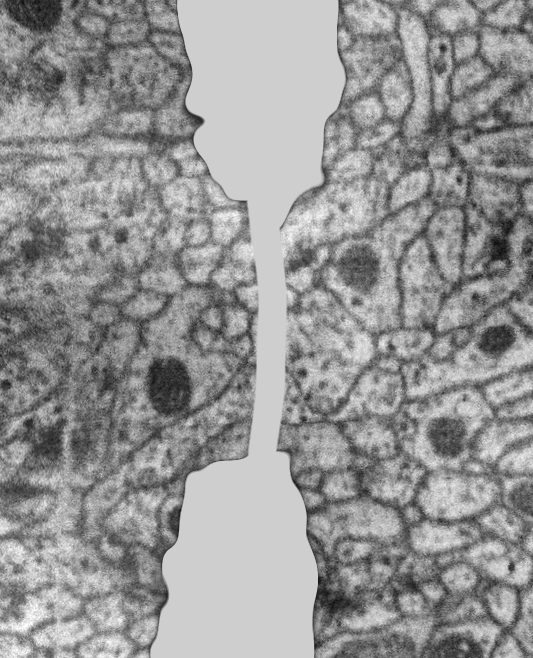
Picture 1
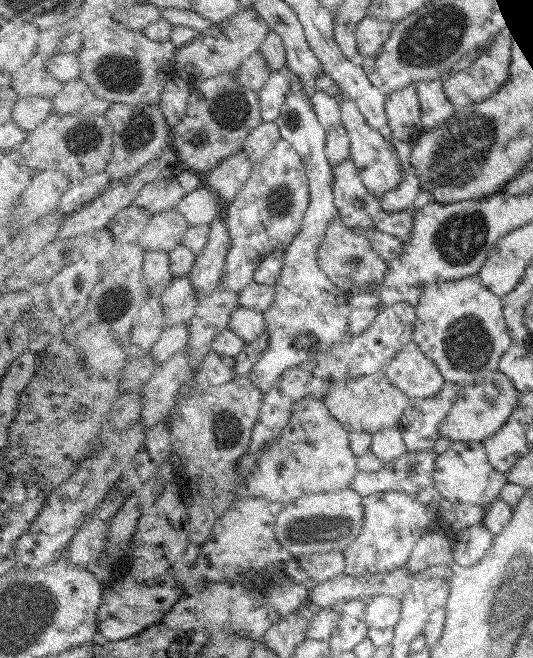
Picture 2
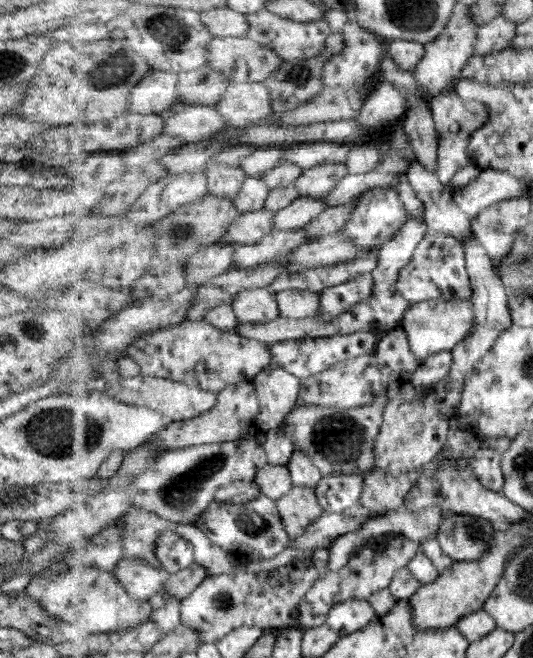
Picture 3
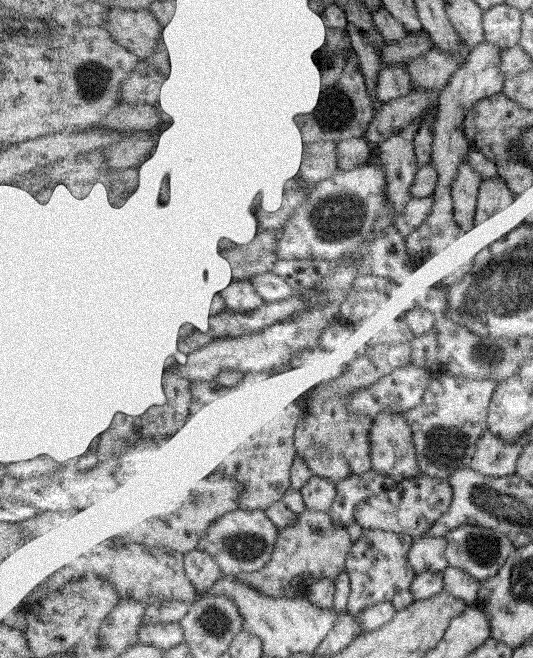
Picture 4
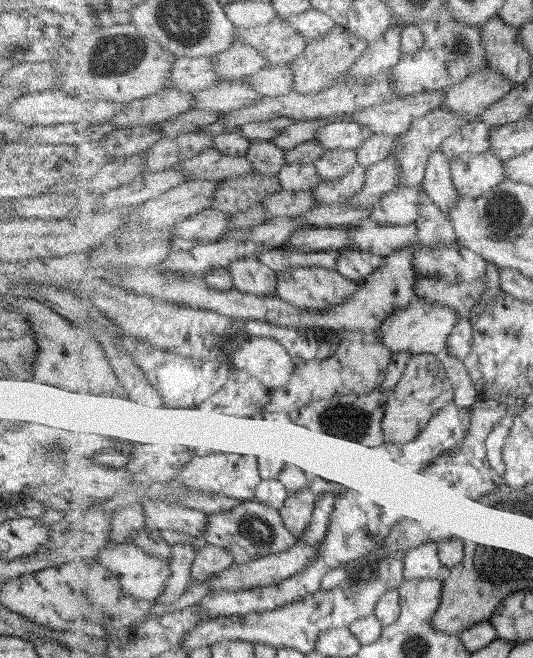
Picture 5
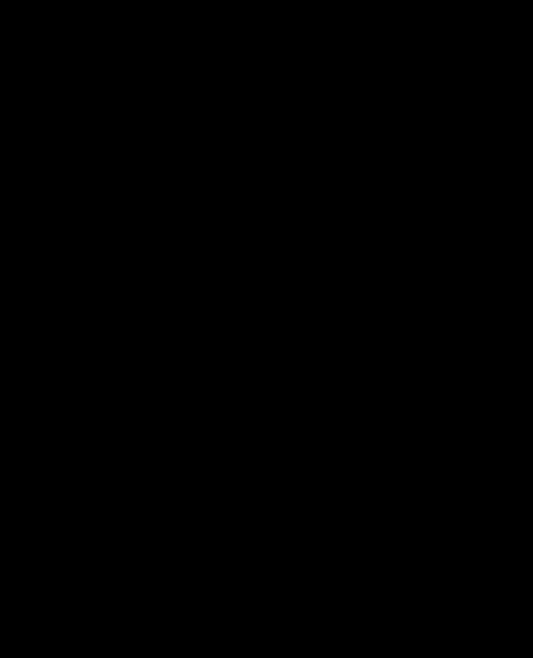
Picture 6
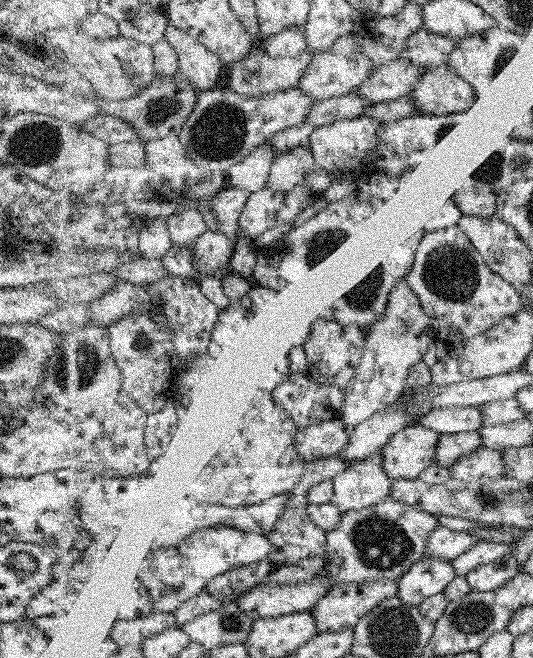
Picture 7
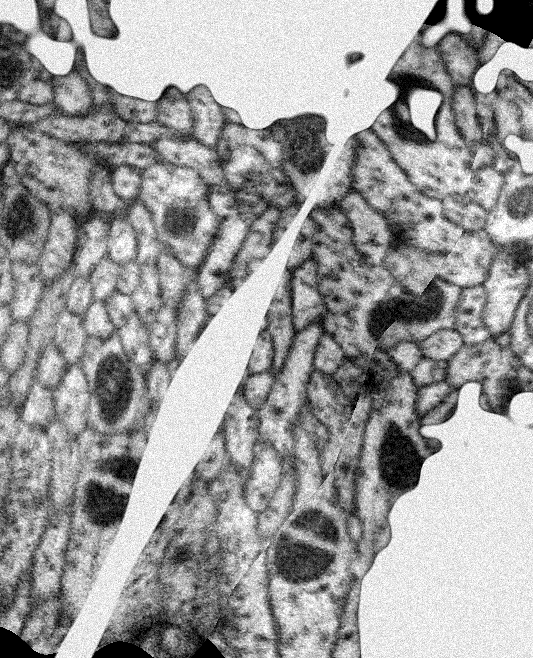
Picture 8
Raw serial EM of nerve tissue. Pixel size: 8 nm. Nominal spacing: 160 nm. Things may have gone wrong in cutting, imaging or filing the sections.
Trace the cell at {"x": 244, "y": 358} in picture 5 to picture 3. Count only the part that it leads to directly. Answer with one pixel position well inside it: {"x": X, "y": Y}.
{"x": 279, "y": 392}

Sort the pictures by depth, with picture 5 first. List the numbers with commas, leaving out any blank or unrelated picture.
5, 3, 8, 4, 2, 1, 7

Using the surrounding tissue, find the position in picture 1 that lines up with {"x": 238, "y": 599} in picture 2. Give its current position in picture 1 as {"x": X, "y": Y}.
{"x": 95, "y": 552}

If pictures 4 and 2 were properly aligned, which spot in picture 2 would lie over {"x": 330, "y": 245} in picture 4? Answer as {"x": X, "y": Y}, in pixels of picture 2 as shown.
{"x": 287, "y": 227}

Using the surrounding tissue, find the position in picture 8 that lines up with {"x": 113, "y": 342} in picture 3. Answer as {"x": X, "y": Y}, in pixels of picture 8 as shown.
{"x": 230, "y": 496}

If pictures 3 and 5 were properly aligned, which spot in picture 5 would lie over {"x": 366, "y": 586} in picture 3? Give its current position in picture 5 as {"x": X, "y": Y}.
{"x": 359, "y": 615}

